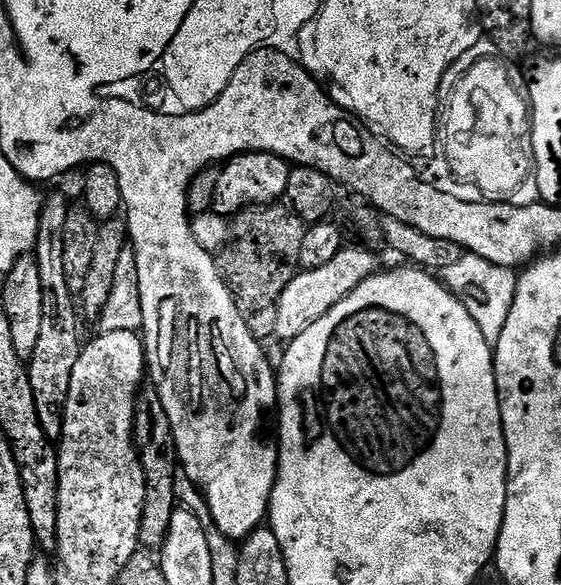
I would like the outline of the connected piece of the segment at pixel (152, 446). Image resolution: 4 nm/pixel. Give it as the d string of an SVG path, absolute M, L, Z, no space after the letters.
M151 384L141 386L140 393L136 396L132 437L136 443L136 455L140 457L146 480L146 500L142 508L140 525L140 546L145 551L156 552L166 540L166 532L170 532L170 516L178 508L178 491L176 492L178 459L170 416L166 416L166 408L162 408L162 396L158 396L156 387Z

